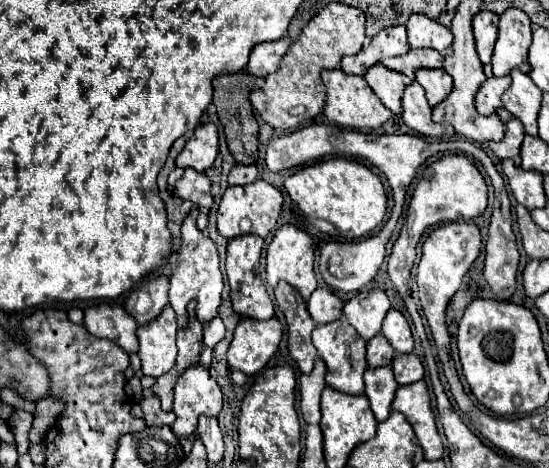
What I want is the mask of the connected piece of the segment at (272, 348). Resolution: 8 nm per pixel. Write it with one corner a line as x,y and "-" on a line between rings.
242,318
228,348
228,364
244,374
258,374
278,350
280,338
282,324
278,318
264,322

